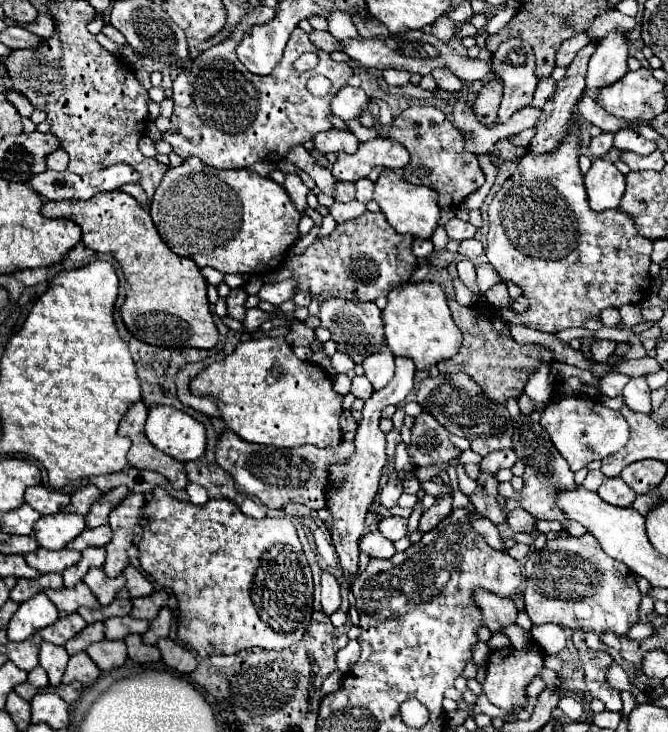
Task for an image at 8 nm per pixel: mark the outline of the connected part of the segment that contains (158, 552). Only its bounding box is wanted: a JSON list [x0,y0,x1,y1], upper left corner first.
[137,486,313,656]

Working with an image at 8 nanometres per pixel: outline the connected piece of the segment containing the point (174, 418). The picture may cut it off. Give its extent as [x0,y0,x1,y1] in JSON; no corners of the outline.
[147,408,205,462]

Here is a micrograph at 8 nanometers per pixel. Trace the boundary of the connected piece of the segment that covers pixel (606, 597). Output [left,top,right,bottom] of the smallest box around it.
[523,534,641,634]

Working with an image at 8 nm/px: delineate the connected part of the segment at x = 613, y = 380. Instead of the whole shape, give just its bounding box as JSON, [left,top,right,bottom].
[599,374,629,398]

